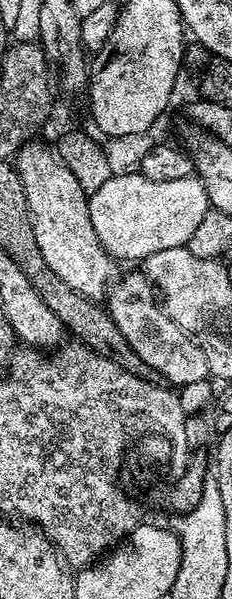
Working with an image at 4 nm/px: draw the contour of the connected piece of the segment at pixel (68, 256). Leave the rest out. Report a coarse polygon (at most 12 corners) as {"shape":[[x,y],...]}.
{"shape":[[53,145],[18,149],[32,232],[48,268],[105,299],[116,262],[88,193]]}

